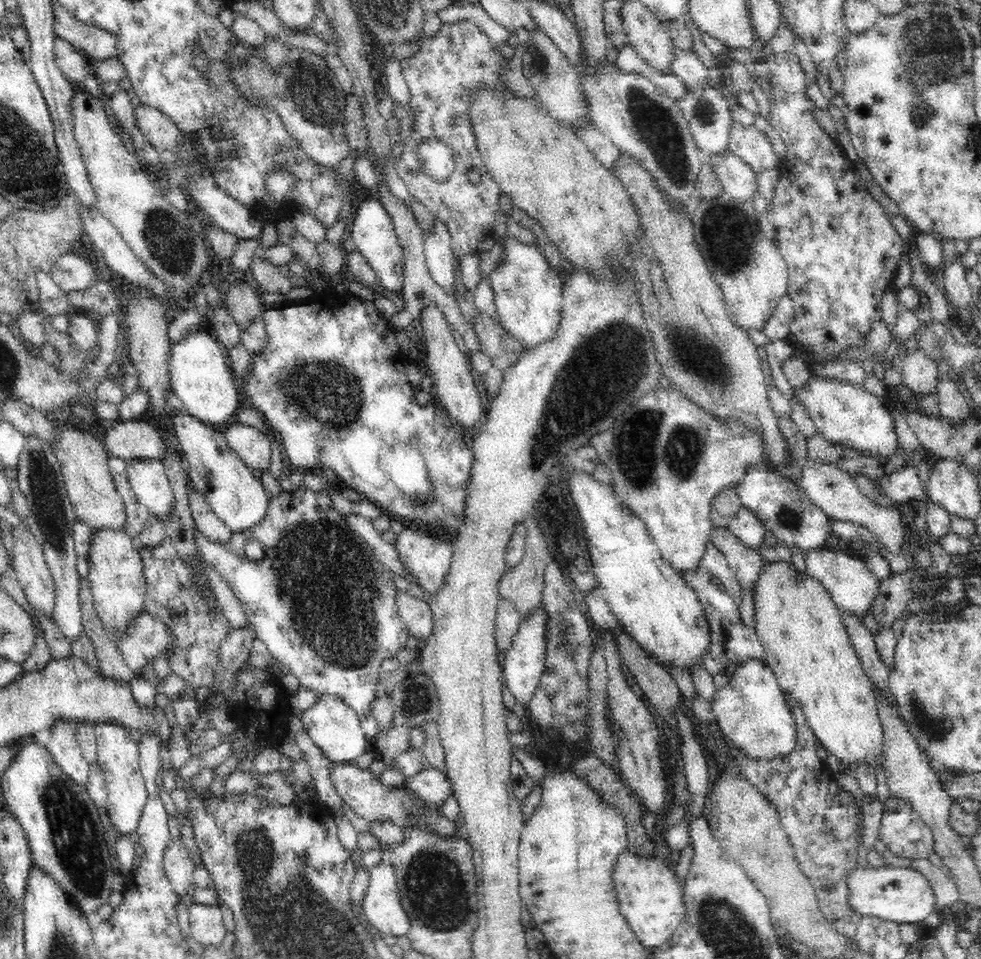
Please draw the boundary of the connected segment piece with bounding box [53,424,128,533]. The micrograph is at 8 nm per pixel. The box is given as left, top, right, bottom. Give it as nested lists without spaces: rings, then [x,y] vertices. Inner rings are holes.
[[[67,424],[66,427],[58,427],[57,429],[59,431],[59,443],[53,452],[55,452],[62,473],[65,476],[68,494],[77,520],[90,525],[96,531],[126,533],[128,524],[127,510],[123,498],[117,491],[115,481],[112,479],[110,466],[107,462],[109,460],[109,452],[102,446],[100,439],[92,436],[91,433],[73,429],[70,424]]]

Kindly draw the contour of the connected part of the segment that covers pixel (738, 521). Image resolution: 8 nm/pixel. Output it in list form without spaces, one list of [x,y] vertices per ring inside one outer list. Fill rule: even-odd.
[[[741,508],[736,512],[734,518],[725,526],[728,533],[736,538],[736,541],[744,543],[753,551],[760,550],[766,536],[766,530],[760,520],[752,513]]]

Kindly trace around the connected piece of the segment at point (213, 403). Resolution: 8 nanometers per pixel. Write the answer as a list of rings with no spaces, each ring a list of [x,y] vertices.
[[[204,331],[192,336],[186,334],[182,340],[172,345],[168,384],[189,416],[214,428],[223,429],[235,422],[238,410],[242,408],[241,399],[244,394],[234,376],[228,354],[222,344]]]

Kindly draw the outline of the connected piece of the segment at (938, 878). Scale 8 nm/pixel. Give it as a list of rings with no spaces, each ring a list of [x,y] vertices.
[[[928,857],[910,859],[911,870],[918,872],[928,880],[935,894],[935,908],[941,912],[959,900],[957,885],[954,880],[942,872],[941,866],[934,864]]]

